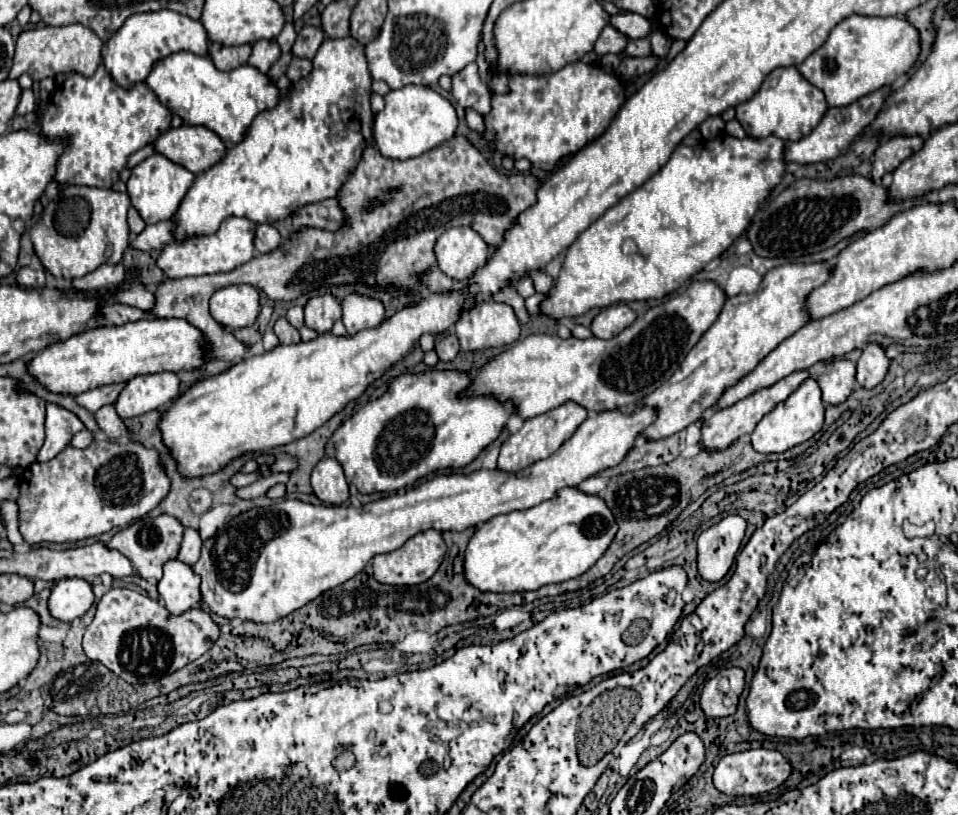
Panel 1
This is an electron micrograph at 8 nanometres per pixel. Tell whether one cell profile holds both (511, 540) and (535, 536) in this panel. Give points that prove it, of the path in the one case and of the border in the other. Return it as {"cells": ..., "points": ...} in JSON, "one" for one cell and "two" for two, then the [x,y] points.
{"cells":"one","points":[[524,544]]}

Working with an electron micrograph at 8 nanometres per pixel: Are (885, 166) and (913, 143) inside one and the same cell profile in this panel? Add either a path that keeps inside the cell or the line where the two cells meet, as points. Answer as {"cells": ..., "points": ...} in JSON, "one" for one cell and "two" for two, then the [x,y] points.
{"cells":"one","points":[[894,148]]}

